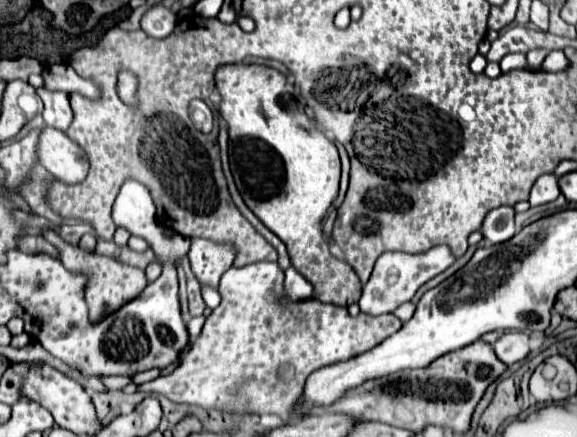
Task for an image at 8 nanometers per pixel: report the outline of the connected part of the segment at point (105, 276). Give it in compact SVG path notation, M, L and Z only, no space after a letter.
M46 231L44 237L60 251L60 259L62 259L64 267L70 267L70 271L86 271L86 273L92 273L90 285L86 287L86 301L88 301L88 307L90 307L90 319L92 321L102 319L102 315L108 315L110 311L116 311L118 305L122 307L122 303L128 303L130 299L134 299L146 287L146 283L148 283L146 277L142 275L142 269L138 269L138 267L120 263L118 259L112 259L112 257L106 257L106 255L98 255L98 253L84 251L78 245L66 243L54 231Z

